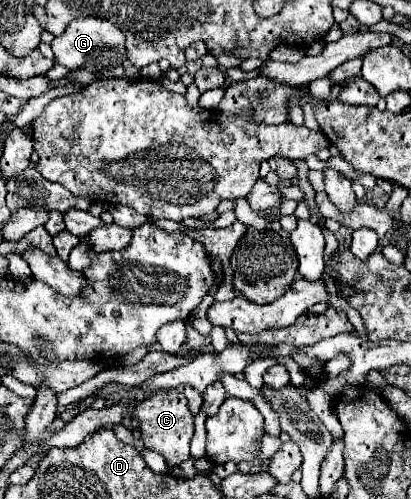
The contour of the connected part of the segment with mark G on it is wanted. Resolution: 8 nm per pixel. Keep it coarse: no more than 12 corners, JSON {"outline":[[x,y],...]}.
{"outline":[[73,20],[53,38],[69,70],[121,66],[125,36],[109,20]]}

